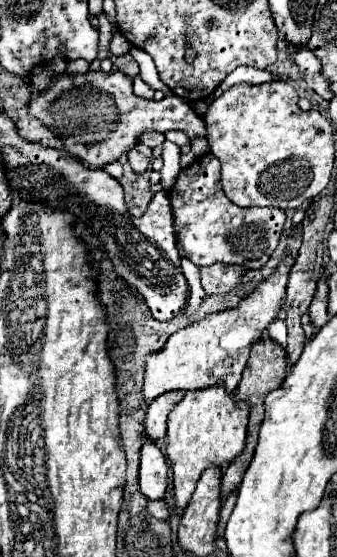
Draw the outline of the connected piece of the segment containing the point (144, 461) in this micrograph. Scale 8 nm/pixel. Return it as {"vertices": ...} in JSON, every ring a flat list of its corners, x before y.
{"vertices":[[150,439,142,445,140,459,140,489,148,499,164,499,168,487,168,465,162,451,150,443]]}

